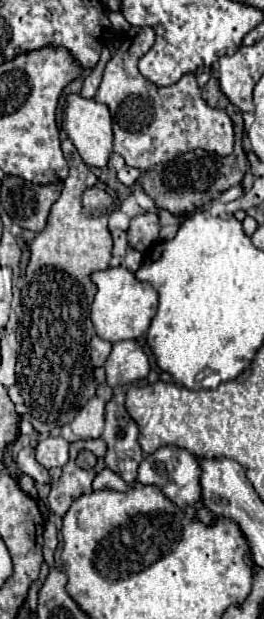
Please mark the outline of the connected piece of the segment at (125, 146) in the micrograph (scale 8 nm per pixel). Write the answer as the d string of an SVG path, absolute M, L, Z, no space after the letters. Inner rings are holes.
M133 27L125 35L125 45L107 63L103 81L95 95L95 101L105 103L113 117L113 151L119 153L127 165L141 171L193 149L209 149L219 155L229 155L229 151L233 151L231 119L225 111L213 109L201 99L201 89L193 73L183 75L183 79L173 87L163 89L141 77L137 61L143 57L143 51L151 47L151 39L155 39L149 31L151 29ZM129 67L135 71L129 71Z

